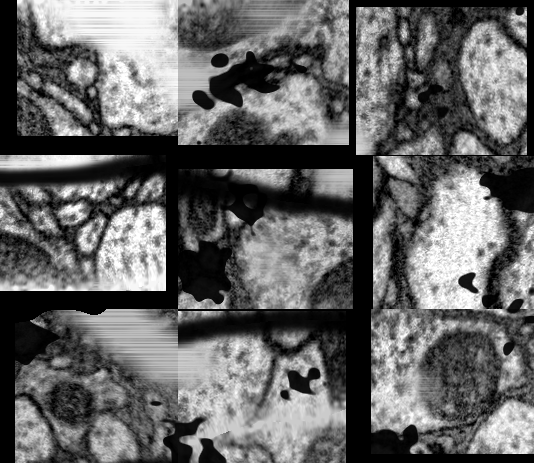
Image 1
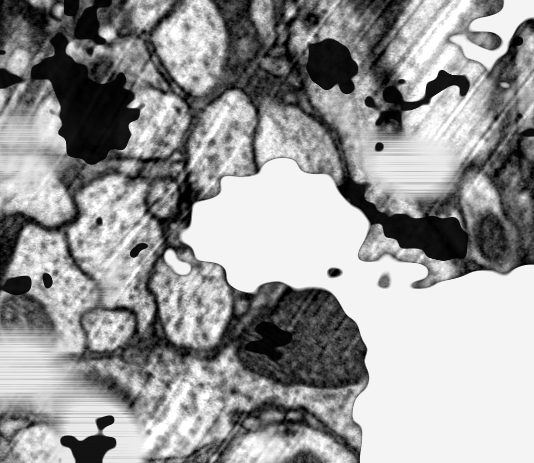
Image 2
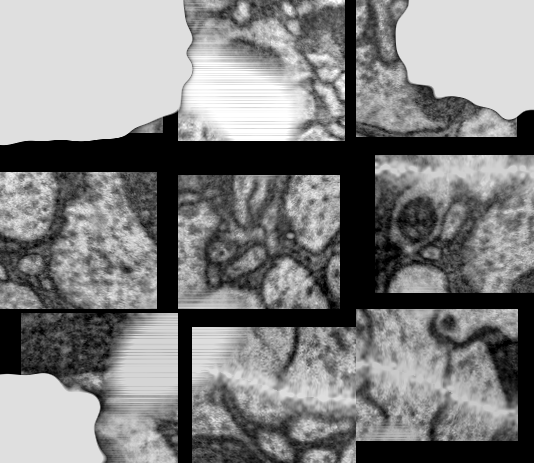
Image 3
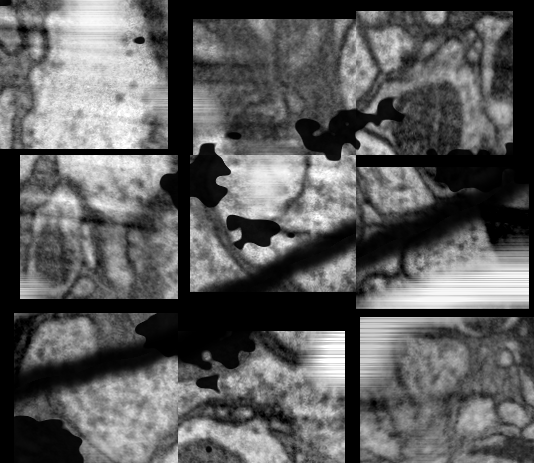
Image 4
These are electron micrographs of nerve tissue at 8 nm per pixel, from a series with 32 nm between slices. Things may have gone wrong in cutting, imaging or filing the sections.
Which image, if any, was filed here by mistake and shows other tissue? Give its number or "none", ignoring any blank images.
none

